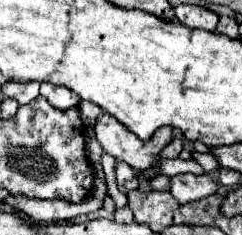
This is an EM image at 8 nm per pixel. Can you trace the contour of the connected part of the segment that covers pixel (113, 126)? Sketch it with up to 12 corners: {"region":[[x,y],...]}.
{"region":[[110,113],[96,119],[102,149],[144,171],[172,141],[160,127],[154,141],[138,139]]}

